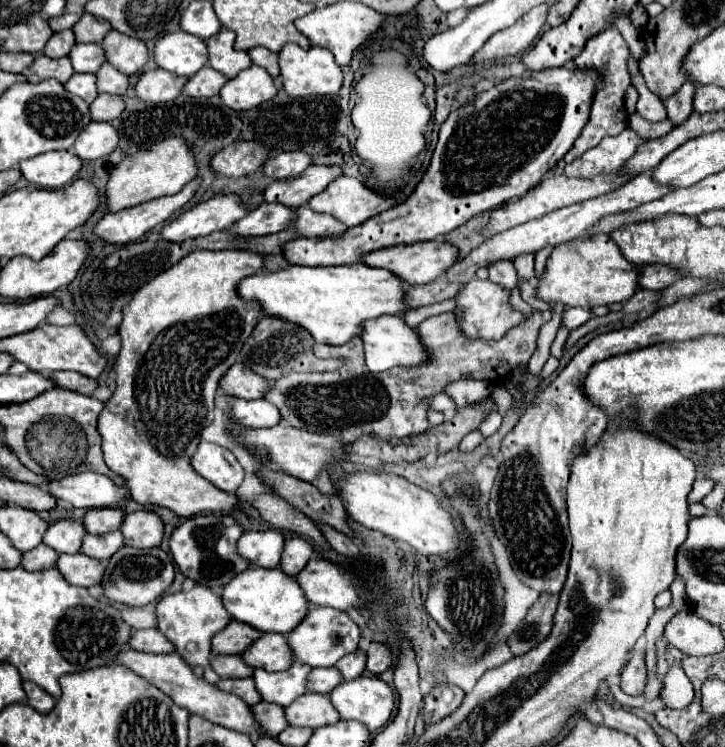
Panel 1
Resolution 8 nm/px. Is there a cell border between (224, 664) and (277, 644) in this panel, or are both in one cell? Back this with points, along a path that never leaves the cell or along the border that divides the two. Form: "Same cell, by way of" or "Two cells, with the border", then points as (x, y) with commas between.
Two cells, with the border (241, 655), (243, 661), (254, 670)

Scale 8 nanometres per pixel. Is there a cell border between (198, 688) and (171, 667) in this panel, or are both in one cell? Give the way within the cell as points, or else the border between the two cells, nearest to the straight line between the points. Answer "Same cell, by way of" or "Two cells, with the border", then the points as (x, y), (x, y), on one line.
Same cell, by way of (183, 673)

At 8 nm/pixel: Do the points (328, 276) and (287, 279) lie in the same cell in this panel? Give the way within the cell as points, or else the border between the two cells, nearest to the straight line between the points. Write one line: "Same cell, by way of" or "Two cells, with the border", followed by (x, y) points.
Same cell, by way of (305, 286)

